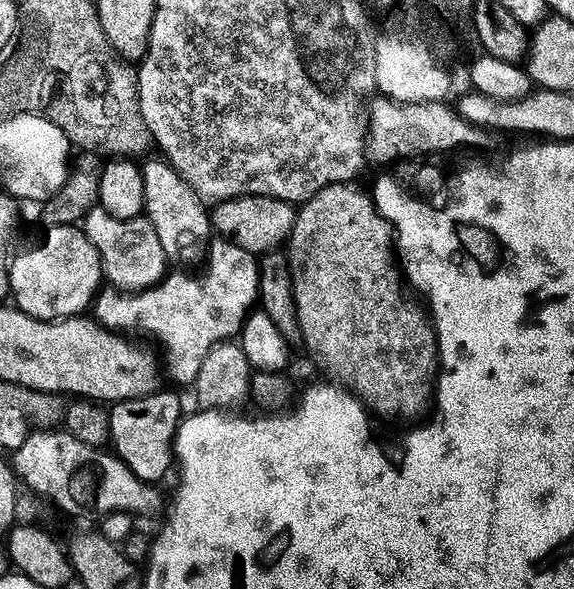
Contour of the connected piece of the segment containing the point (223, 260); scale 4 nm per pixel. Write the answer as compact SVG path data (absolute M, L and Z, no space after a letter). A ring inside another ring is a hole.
M225 239L211 240L208 252L204 258L206 274L203 277L193 277L193 272L178 271L182 273L167 272L159 284L150 289L138 292L121 292L113 287L106 287L99 292L94 299L92 306L93 320L97 321L104 328L113 331L123 331L130 333L147 333L150 337L155 337L160 344L166 348L166 369L170 372L170 377L178 385L193 386L198 378L198 368L208 355L212 346L219 341L228 341L237 338L242 331L242 324L250 316L259 300L258 293L258 262L259 258L253 253L249 253L234 241Z

